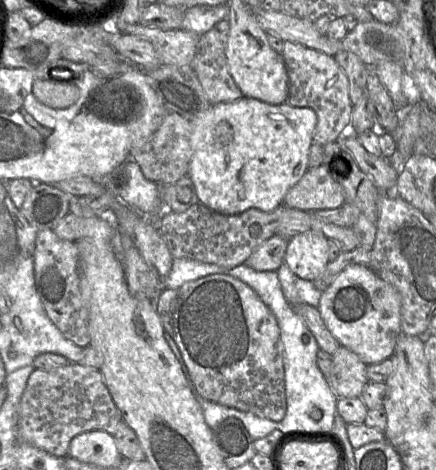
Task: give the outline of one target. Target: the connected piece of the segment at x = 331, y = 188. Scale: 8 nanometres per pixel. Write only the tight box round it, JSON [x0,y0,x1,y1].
[284,165,345,212]

